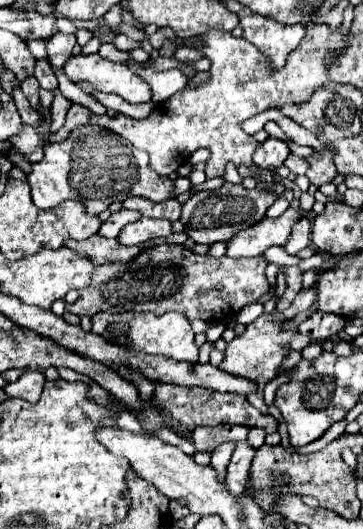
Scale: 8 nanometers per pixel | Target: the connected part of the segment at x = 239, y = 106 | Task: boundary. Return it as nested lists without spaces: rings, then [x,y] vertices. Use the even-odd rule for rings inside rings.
[[[310,23],[306,25],[306,37],[300,41],[296,51],[288,55],[284,69],[272,71],[268,67],[268,59],[256,47],[252,47],[252,43],[232,37],[228,31],[212,29],[206,31],[202,39],[202,53],[212,63],[206,83],[200,83],[192,89],[186,87],[170,99],[156,103],[152,113],[144,119],[118,115],[114,119],[102,121],[106,129],[122,135],[134,147],[148,151],[150,167],[160,175],[170,175],[177,171],[182,164],[178,159],[184,162],[183,155],[190,155],[200,147],[212,151],[212,157],[206,163],[208,179],[224,175],[228,161],[234,165],[246,163],[254,167],[252,153],[256,151],[256,139],[242,131],[242,121],[260,111],[282,107],[286,103],[304,103],[314,93],[314,87],[328,81],[328,65],[346,45],[346,39],[340,35],[340,31],[332,33],[324,25]],[[190,115],[196,115],[198,121],[194,121]]]

